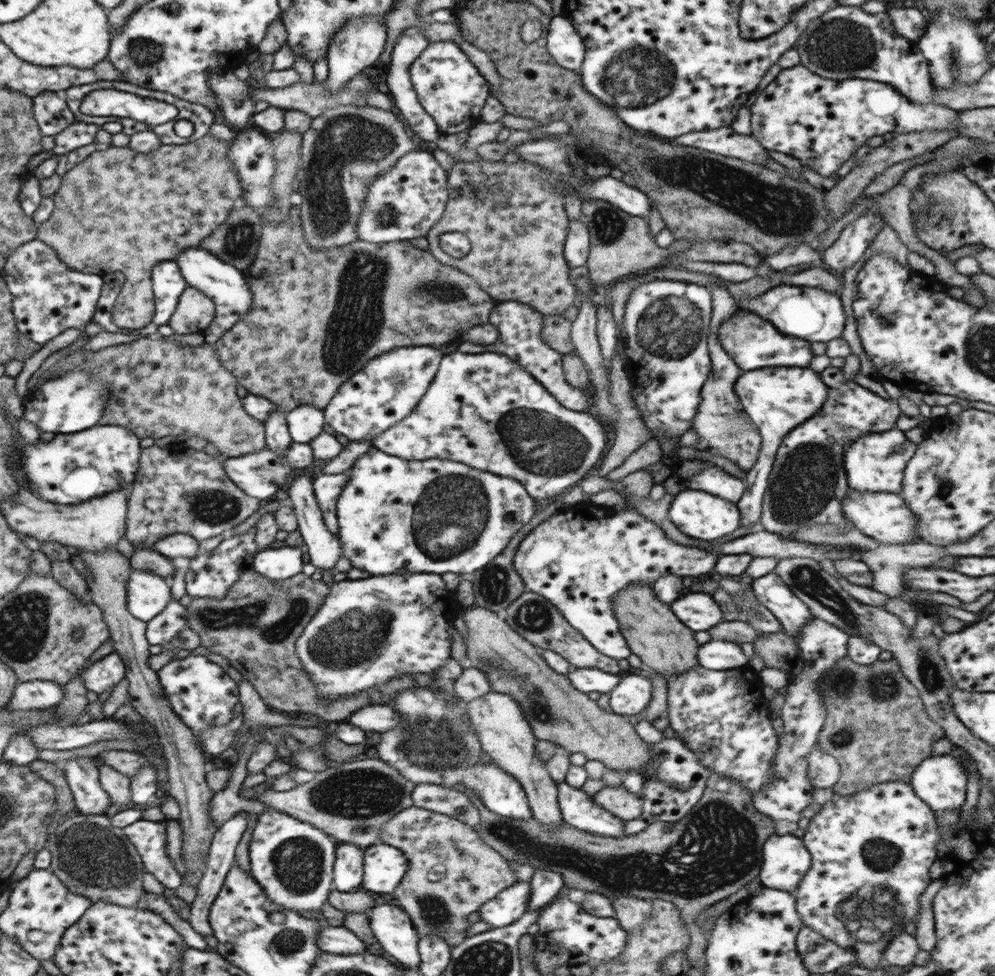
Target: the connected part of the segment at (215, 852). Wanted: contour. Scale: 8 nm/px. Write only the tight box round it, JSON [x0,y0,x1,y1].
[188,811,250,938]

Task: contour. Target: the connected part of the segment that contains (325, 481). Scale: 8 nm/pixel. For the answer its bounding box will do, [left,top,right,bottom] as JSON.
[313,469,350,535]

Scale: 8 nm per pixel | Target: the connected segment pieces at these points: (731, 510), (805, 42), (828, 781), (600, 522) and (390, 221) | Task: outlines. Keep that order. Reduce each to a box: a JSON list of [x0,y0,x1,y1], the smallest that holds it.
[[669,488,740,541],[795,5,933,104],[806,742,841,789],[512,501,720,661],[357,148,449,244]]

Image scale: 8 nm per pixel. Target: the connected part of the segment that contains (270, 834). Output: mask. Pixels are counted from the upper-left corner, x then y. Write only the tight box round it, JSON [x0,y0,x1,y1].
[248,806,336,913]

